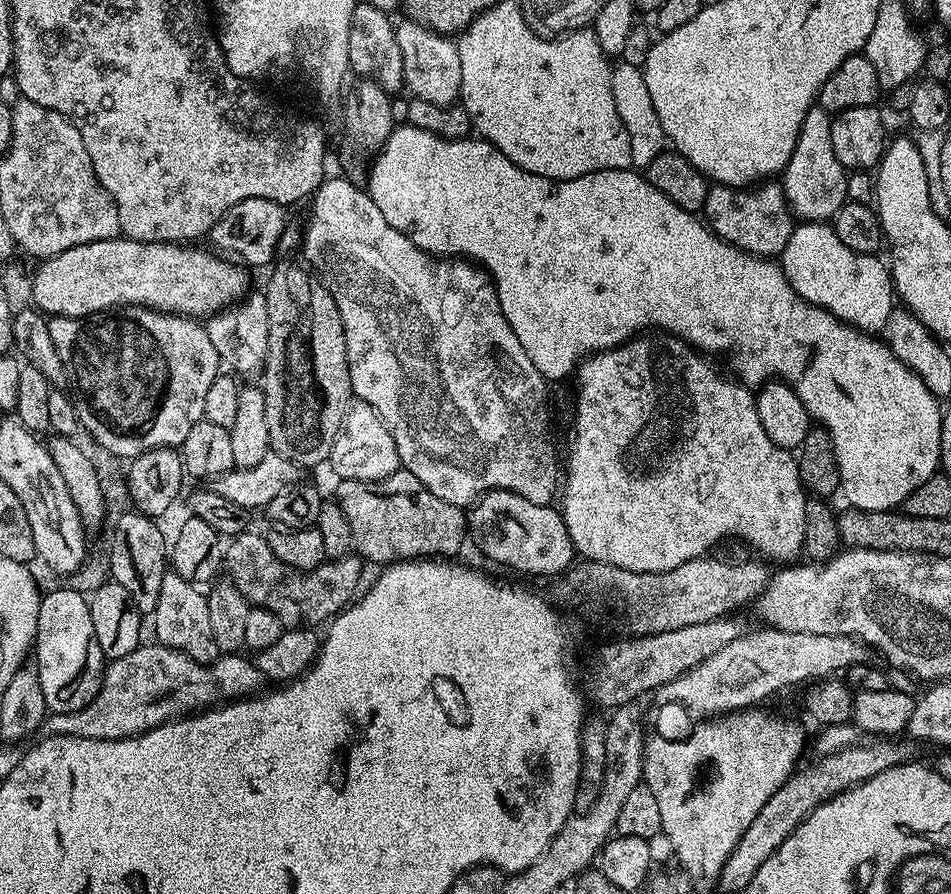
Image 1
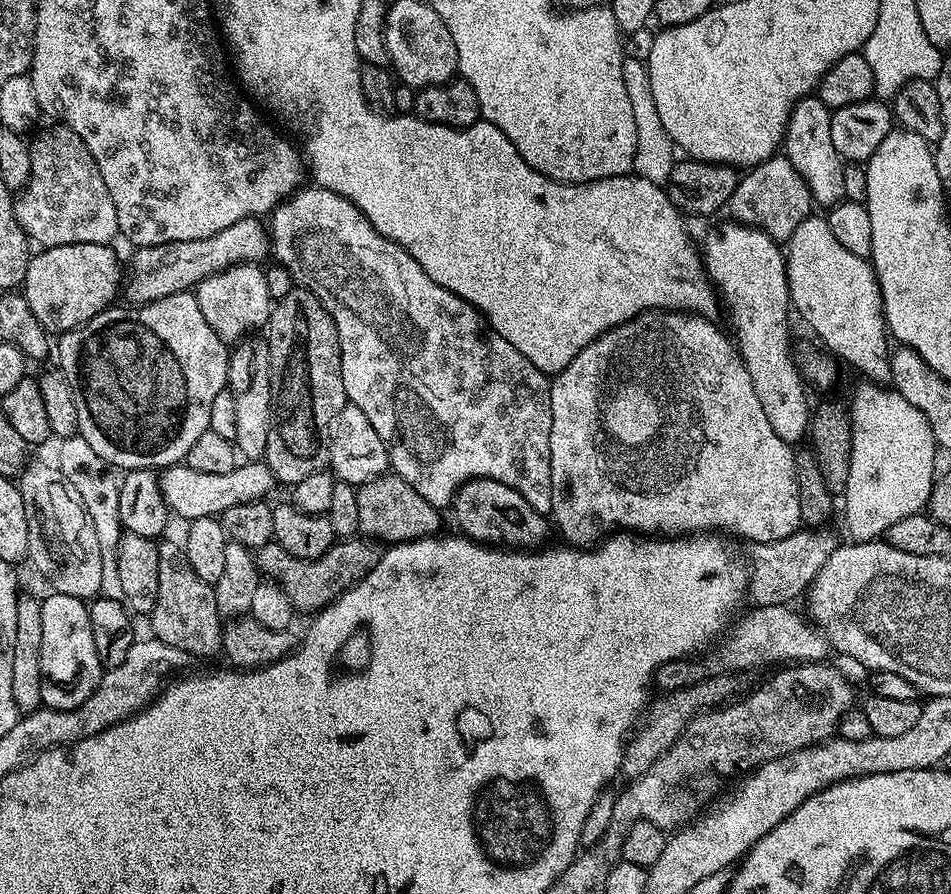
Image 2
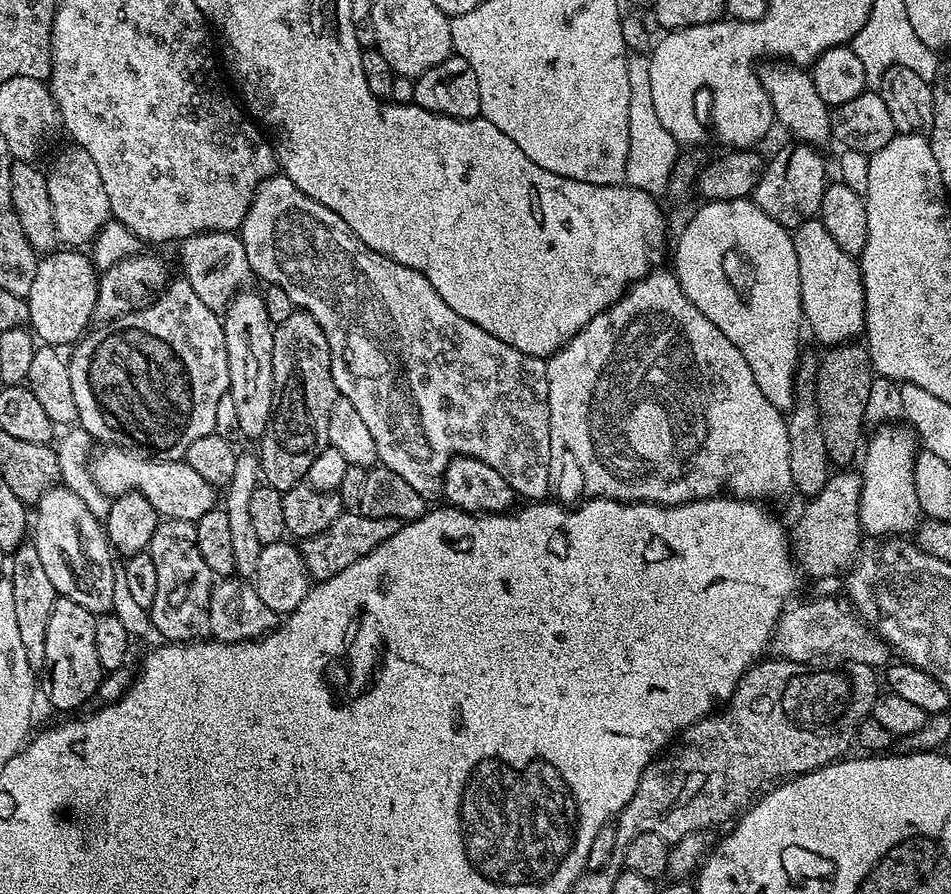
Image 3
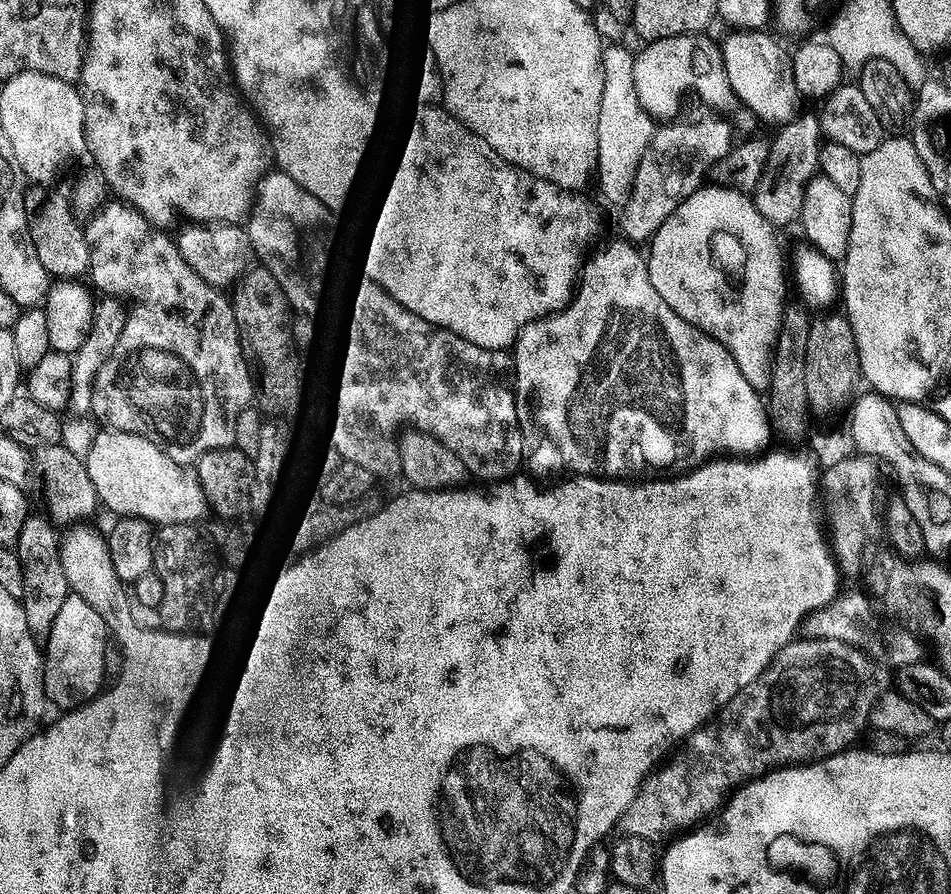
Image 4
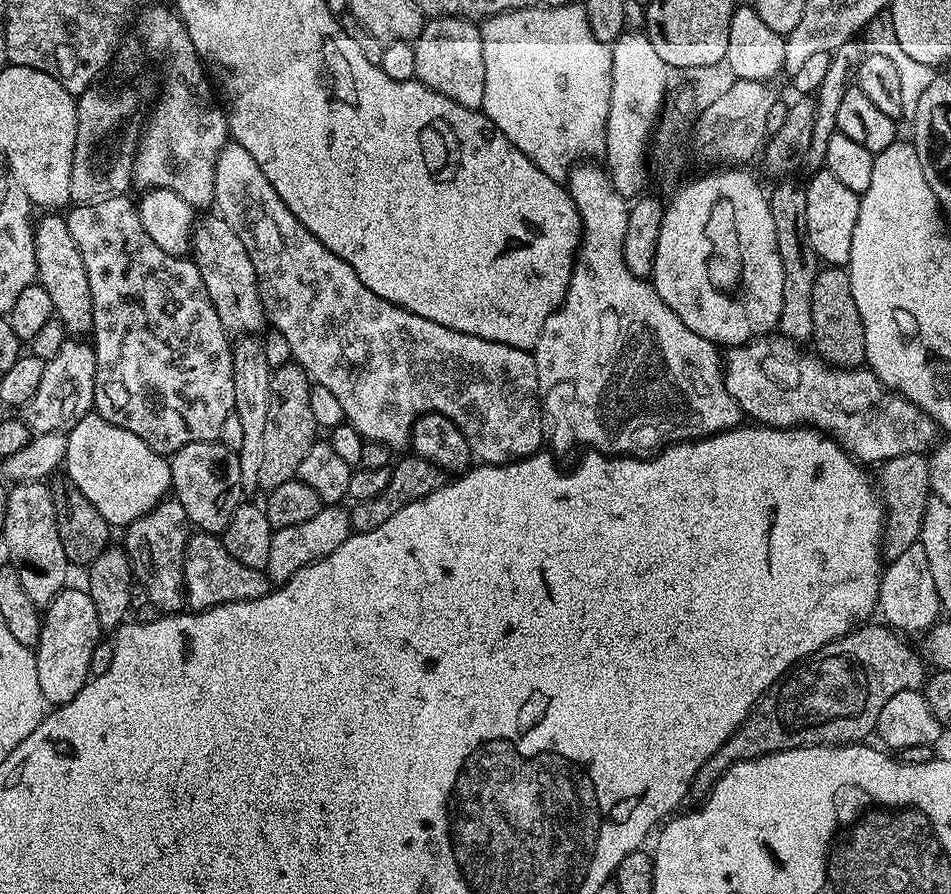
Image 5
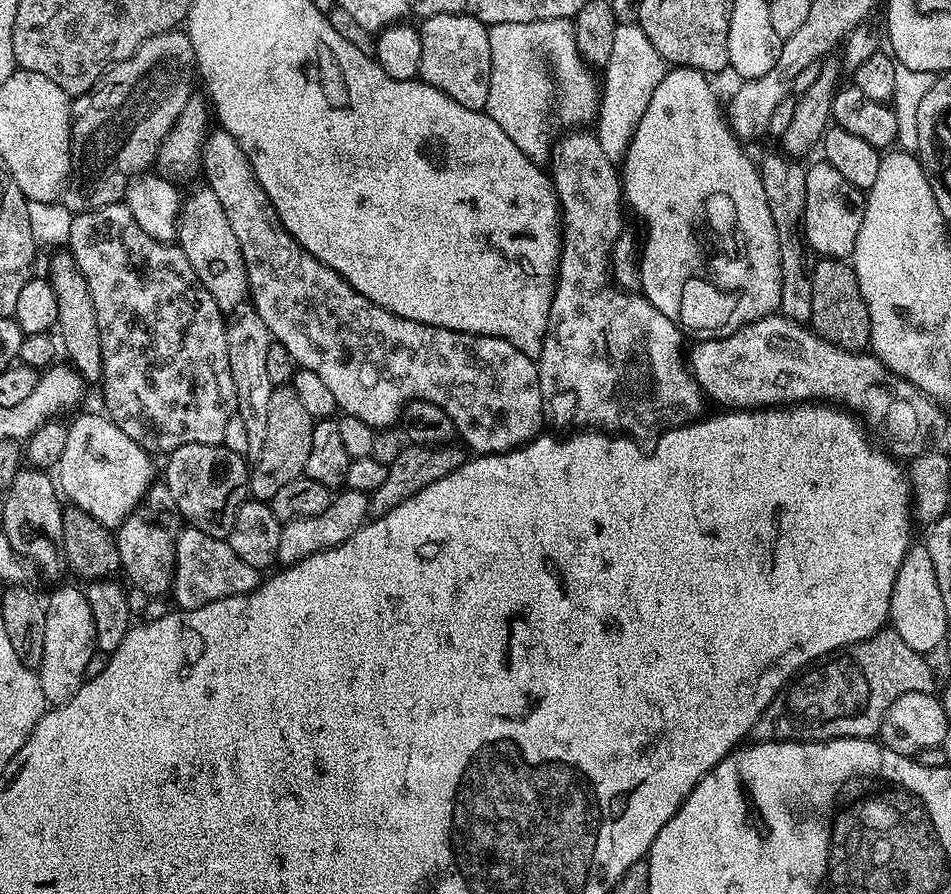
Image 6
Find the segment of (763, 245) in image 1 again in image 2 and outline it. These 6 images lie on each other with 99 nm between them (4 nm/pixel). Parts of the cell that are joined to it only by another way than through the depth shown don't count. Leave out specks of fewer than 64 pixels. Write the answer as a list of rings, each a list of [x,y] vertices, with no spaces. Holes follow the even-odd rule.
[[[777,154],[760,164],[753,164],[737,179],[736,188],[726,205],[731,219],[737,224],[760,228],[772,240],[787,242],[804,219],[813,215],[814,201],[806,182],[794,170],[787,156]]]

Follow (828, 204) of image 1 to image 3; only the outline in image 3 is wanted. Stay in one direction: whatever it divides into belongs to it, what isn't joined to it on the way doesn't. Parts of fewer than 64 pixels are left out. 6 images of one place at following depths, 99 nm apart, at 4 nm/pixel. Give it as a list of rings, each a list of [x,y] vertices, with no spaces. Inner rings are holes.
[[[768,62],[759,69],[760,85],[772,103],[772,114],[777,125],[792,131],[791,139],[801,144],[829,143],[832,134],[832,112],[822,98],[818,98],[818,90],[814,90],[811,75],[803,67],[793,66],[788,62]]]

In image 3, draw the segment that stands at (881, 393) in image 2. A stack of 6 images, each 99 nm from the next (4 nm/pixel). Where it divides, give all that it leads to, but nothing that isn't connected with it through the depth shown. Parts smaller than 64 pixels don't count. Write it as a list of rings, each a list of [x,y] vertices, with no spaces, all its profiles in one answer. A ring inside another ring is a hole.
[[[893,422],[877,427],[874,431],[876,433],[873,436],[871,433],[867,437],[866,447],[862,452],[864,465],[859,465],[858,468],[860,473],[860,505],[858,506],[858,514],[860,515],[861,529],[867,535],[869,532],[872,538],[892,538],[897,534],[911,533],[918,524],[916,516],[919,517],[921,515],[921,510],[918,506],[918,494],[914,490],[914,462],[918,451],[918,441],[907,427],[904,427],[904,429],[899,428],[900,426],[899,423]]]

